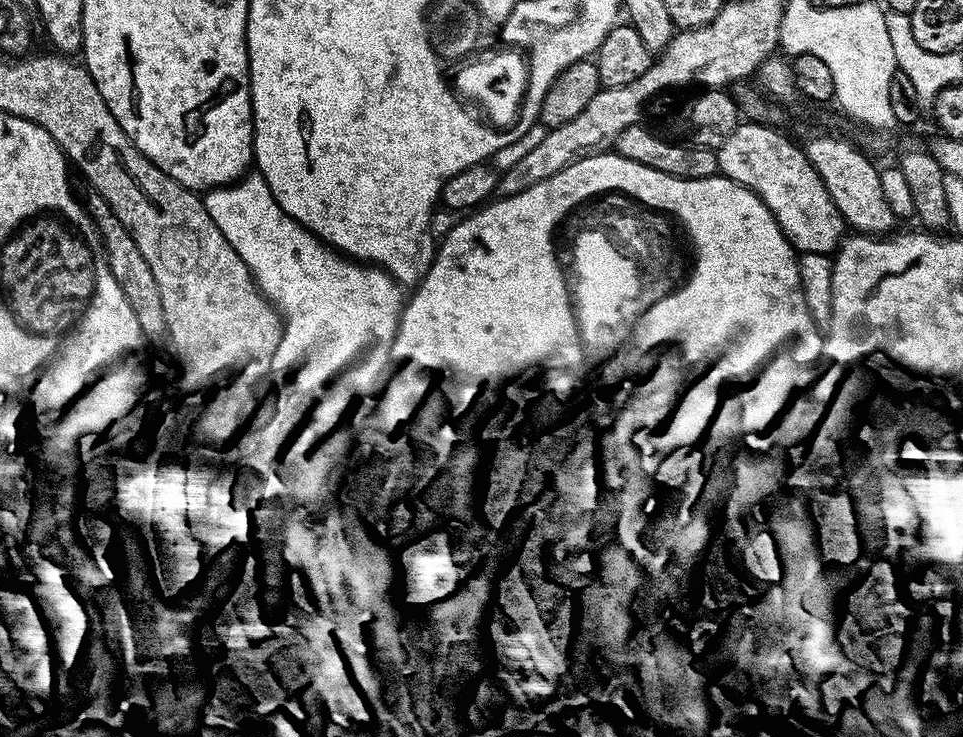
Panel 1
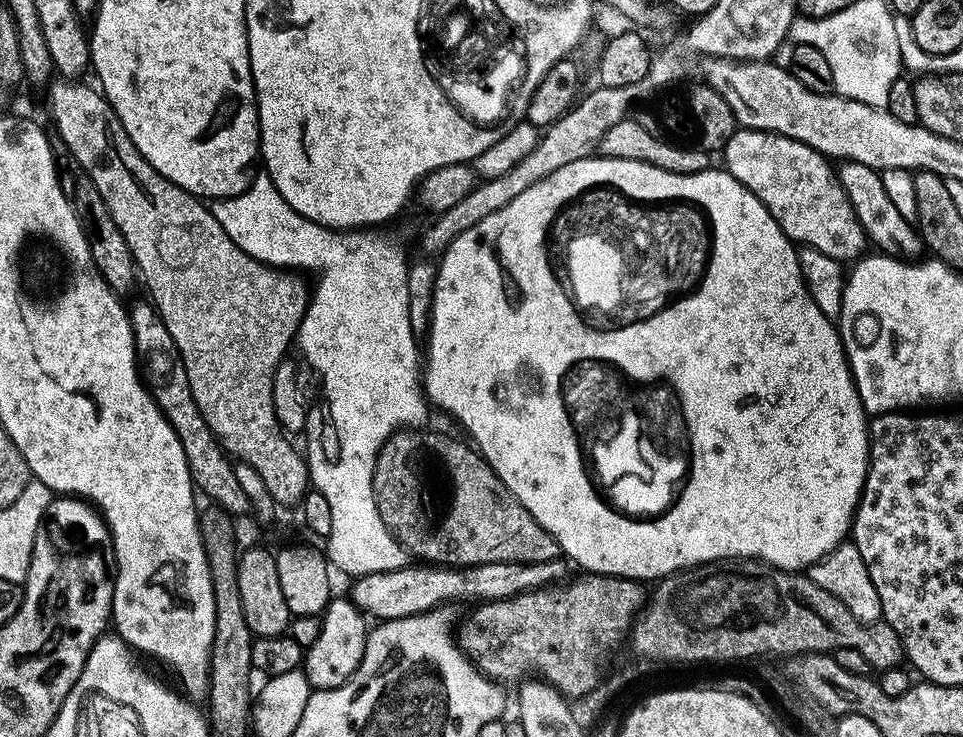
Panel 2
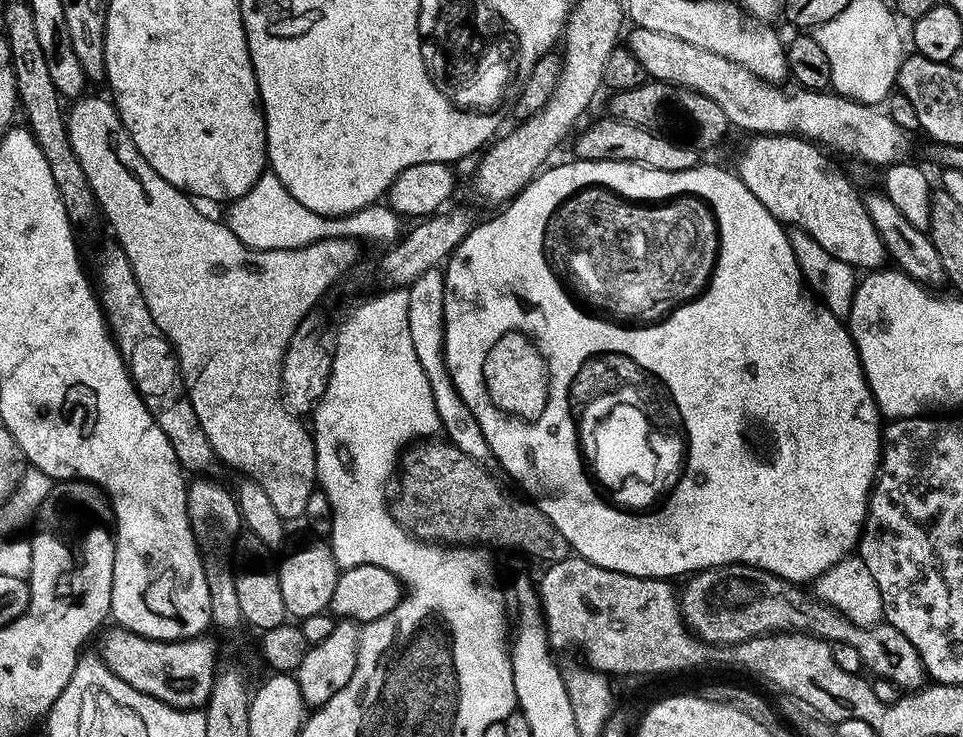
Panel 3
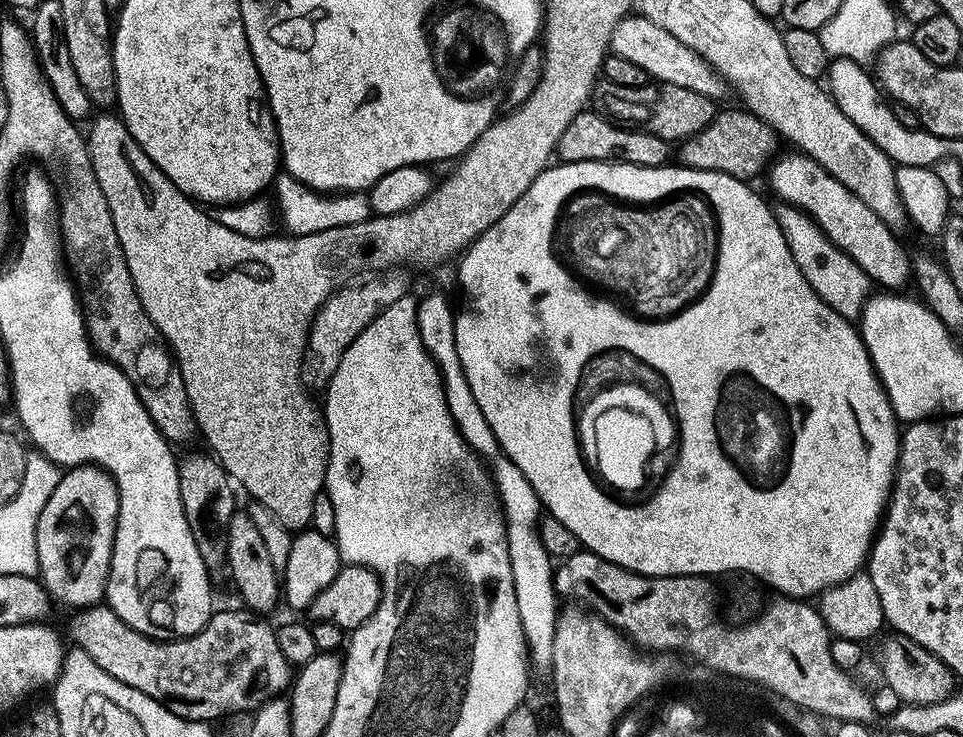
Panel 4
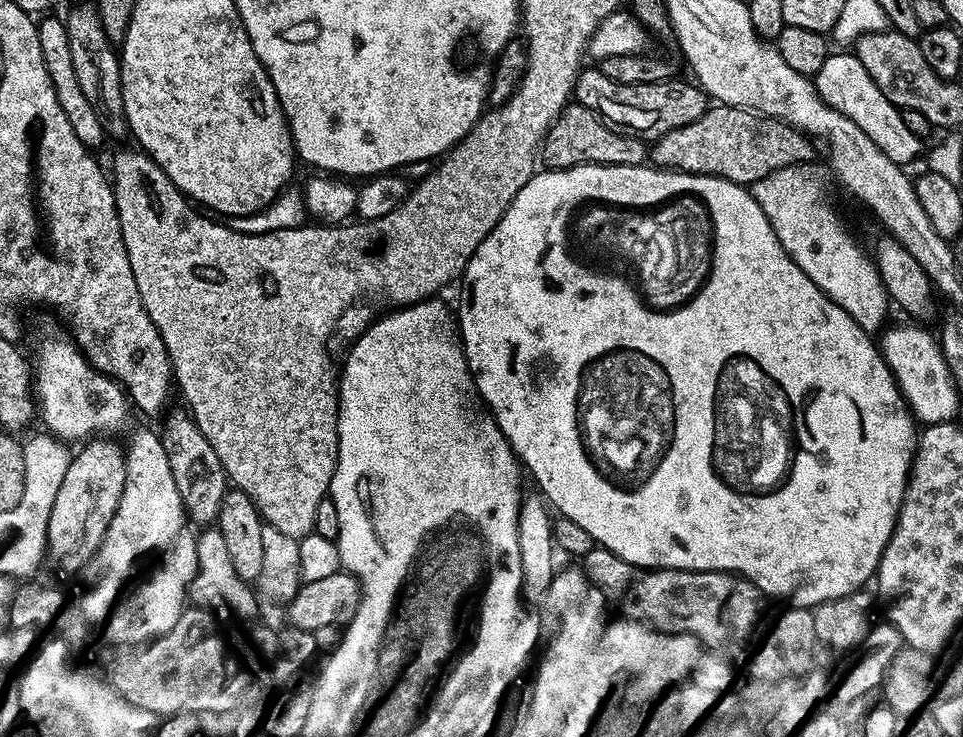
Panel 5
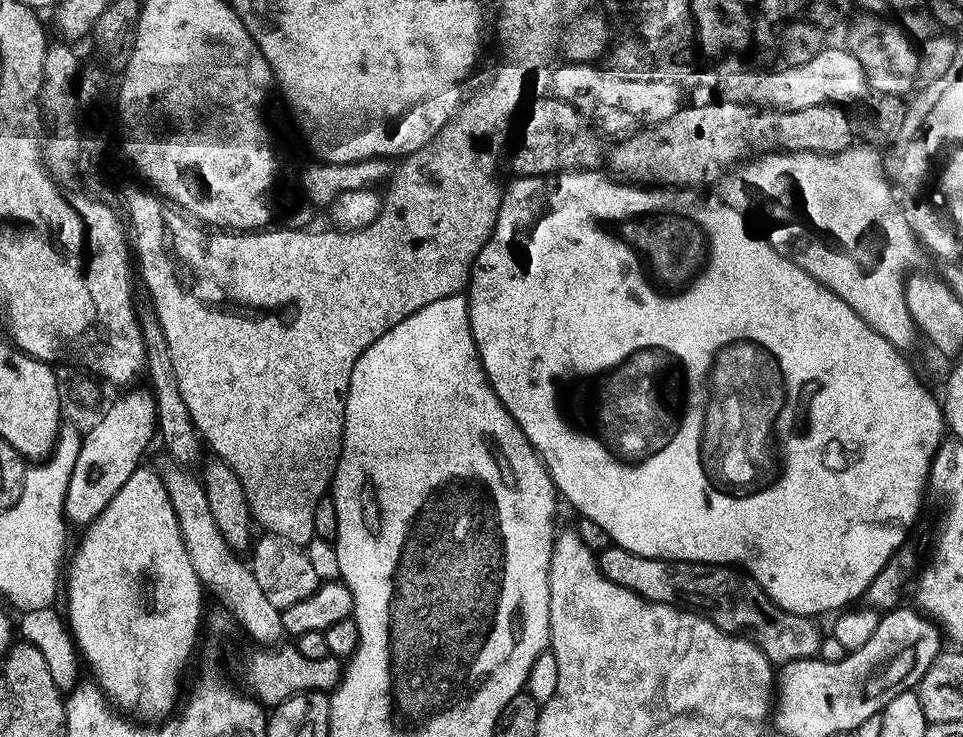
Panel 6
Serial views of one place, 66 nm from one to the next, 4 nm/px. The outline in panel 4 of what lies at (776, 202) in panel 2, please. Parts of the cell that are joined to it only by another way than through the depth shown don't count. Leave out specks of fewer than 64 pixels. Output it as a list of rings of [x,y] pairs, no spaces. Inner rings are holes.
[[[803,154],[792,155],[796,156],[777,155],[767,169],[766,177],[768,176],[768,184],[772,187],[773,194],[785,205],[798,208],[807,214],[824,231],[829,242],[838,246],[838,250],[842,250],[854,262],[858,262],[858,266],[868,275],[869,281],[876,283],[877,280],[881,284],[879,287],[884,290],[907,289],[904,287],[907,284],[909,287],[912,280],[912,260],[903,246],[896,241],[897,233],[889,228],[886,222],[882,222],[882,218],[878,218],[878,214],[874,214],[874,210],[870,210],[870,206],[866,206],[866,202],[862,202],[858,194],[850,194],[850,190],[846,190],[846,186],[842,186],[842,182],[838,182],[834,174],[818,166],[818,162]]]

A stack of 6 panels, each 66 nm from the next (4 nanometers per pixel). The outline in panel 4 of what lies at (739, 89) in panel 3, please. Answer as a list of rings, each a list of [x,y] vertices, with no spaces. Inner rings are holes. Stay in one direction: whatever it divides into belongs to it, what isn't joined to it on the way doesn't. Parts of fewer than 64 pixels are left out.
[[[639,14],[622,17],[618,26],[614,26],[614,34],[608,43],[611,55],[622,58],[643,70],[645,77],[661,84],[686,86],[686,90],[694,90],[707,96],[709,100],[723,101],[726,81],[718,75],[697,52],[690,50],[674,34],[662,30],[662,26],[654,26],[650,18]]]

